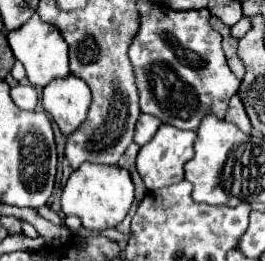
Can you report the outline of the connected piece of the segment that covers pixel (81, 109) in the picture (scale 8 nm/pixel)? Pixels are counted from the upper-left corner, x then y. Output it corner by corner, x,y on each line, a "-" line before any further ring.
69,76
59,82
51,82
43,90
43,108
53,116
63,136
73,134
79,124
87,118
87,110
91,104
89,86
77,76

